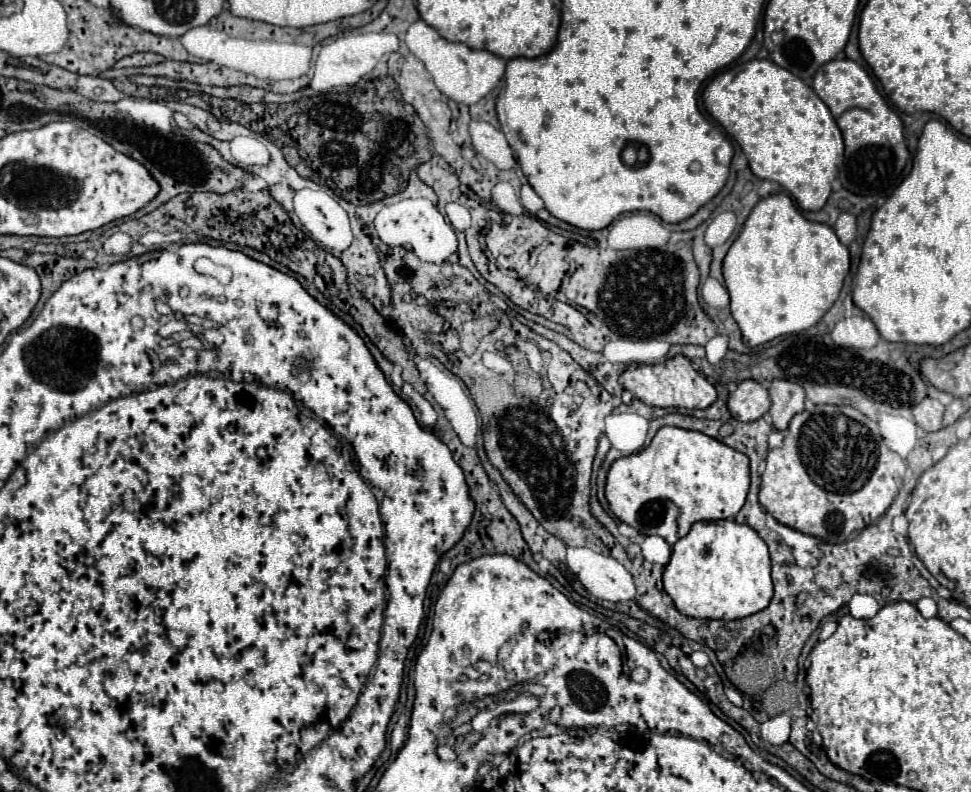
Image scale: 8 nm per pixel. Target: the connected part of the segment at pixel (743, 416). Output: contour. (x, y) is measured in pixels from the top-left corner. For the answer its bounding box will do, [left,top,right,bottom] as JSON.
[727,380,771,422]

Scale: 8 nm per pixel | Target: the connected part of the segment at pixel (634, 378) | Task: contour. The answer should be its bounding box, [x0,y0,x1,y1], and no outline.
[619,356,717,408]

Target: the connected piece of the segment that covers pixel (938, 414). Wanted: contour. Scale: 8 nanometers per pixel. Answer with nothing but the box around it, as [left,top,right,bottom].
[913,398,943,432]

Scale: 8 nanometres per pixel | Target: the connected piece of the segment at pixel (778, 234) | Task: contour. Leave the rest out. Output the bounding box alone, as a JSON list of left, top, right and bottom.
[723,194,847,348]

